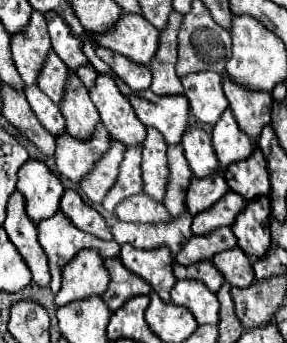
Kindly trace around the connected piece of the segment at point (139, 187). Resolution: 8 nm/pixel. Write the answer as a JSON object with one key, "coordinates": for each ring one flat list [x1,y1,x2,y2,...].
{"coordinates":[[141,145,127,147,125,157,119,165,117,181,113,183,113,187,107,191,107,195,103,199,103,207,107,211,113,213,115,205,119,201,123,201,123,197,131,197,131,195,143,191,143,181,139,181,139,153,141,153]]}

